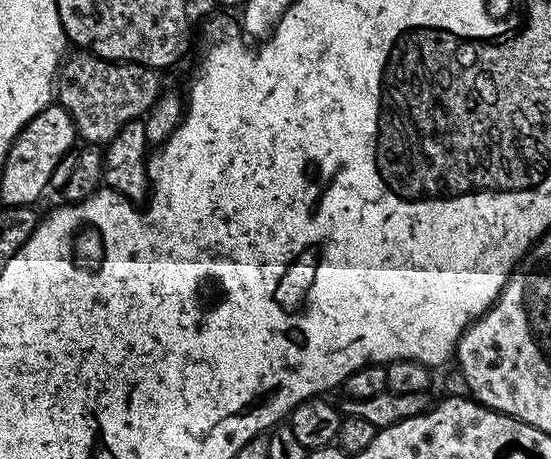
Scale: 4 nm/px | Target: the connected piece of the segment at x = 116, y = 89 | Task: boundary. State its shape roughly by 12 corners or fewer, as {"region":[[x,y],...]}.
{"region":[[64,57],[56,103],[85,144],[107,145],[142,119],[162,73]]}

